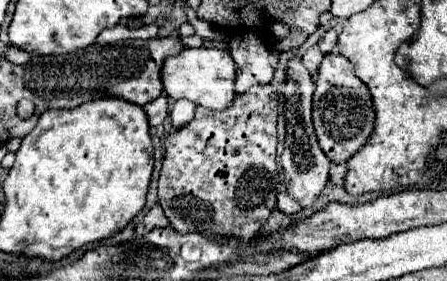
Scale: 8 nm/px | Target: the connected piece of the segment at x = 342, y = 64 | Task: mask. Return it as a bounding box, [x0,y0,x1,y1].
[312,54,376,162]

